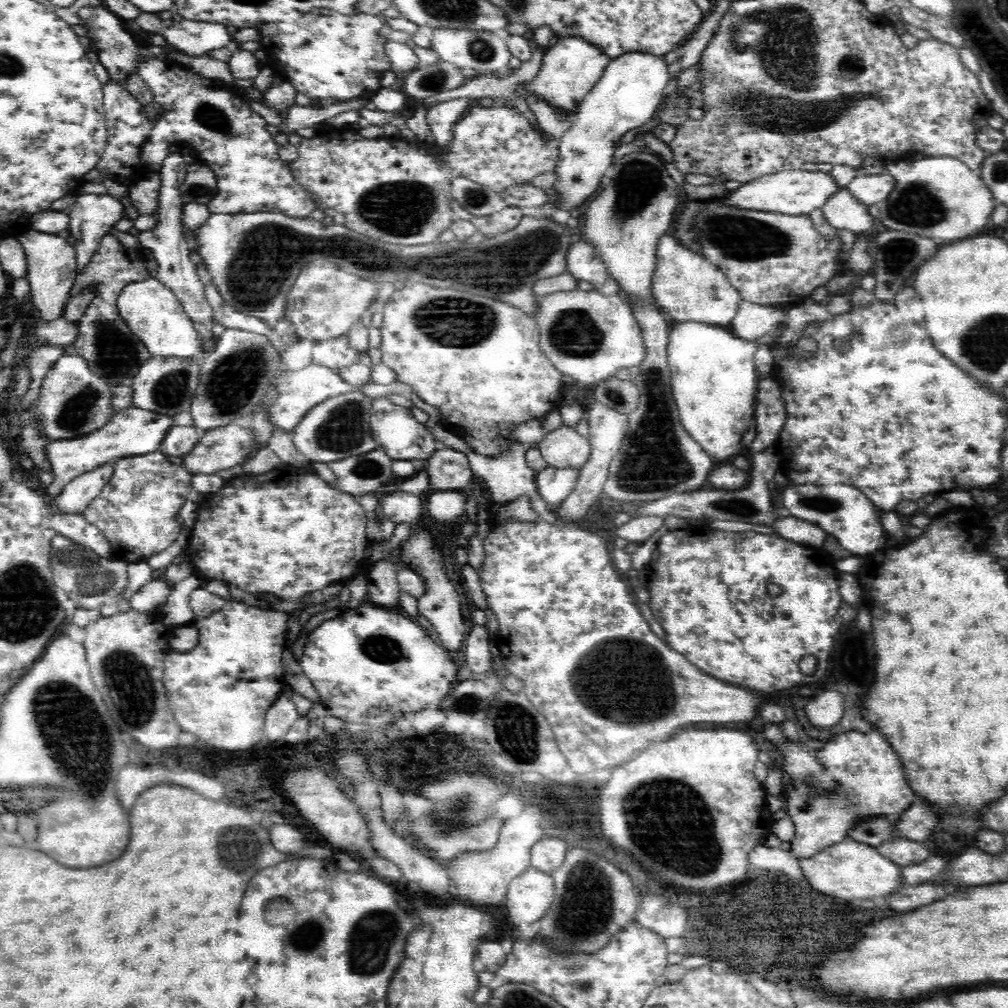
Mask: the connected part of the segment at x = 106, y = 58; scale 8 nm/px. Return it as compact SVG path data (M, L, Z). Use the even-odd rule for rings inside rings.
M86 5L77 12L79 18L86 27L86 37L92 41L92 48L97 51L100 63L108 69L108 73L114 81L122 83L126 88L125 79L131 72L137 73L137 66L141 61L142 55L138 54L136 43L132 36L122 27L122 18L115 15L105 6Z

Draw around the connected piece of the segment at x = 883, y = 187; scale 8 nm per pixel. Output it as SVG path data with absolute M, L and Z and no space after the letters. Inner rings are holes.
M885 171L882 174L857 174L845 189L868 206L882 206L894 185L894 177Z

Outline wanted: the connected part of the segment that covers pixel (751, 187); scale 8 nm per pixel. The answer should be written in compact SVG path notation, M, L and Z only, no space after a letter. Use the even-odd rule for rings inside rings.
M808 170L784 171L760 176L756 180L747 182L746 186L739 187L736 192L732 191L732 194L726 198L726 204L746 211L768 211L798 216L810 214L812 210L818 208L822 209L826 200L830 200L830 196L834 196L839 191L840 185L830 173L808 172Z

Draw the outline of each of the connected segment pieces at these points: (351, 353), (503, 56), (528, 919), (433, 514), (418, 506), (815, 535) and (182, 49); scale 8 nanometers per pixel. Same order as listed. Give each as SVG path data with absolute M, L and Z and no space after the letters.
M347 335L334 340L322 340L322 344L314 344L314 360L318 364L324 364L328 368L336 370L363 361L365 354L358 352L352 344L349 344Z
M443 28L432 29L428 33L432 50L439 55L441 60L454 64L457 68L472 68L481 75L495 72L504 73L509 69L508 64L510 64L512 54L506 43L509 37L507 33L484 32L483 30L479 32L470 30L455 32Z
M533 866L512 879L506 891L506 912L515 925L532 924L540 920L552 906L555 886L550 873Z
M434 490L428 498L428 516L432 520L448 524L456 516L463 519L466 496L462 490Z
M396 491L385 496L382 502L383 516L394 524L407 522L411 526L418 523L422 514L422 500L418 495Z
M785 513L773 522L773 529L783 539L812 547L822 547L826 536L825 530L805 520L792 517Z
M184 18L165 27L161 35L174 51L186 56L209 56L212 50L225 47L232 40L225 24Z

